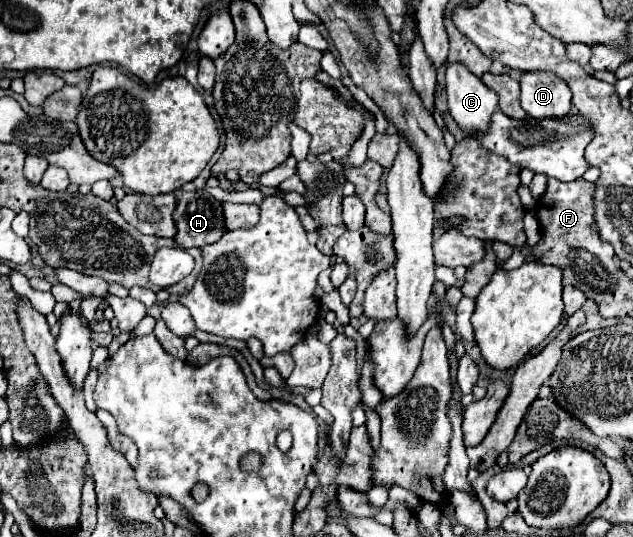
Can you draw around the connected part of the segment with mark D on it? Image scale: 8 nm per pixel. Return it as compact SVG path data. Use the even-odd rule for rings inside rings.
M529 72L521 78L521 108L531 118L563 120L571 110L571 90L555 74Z

